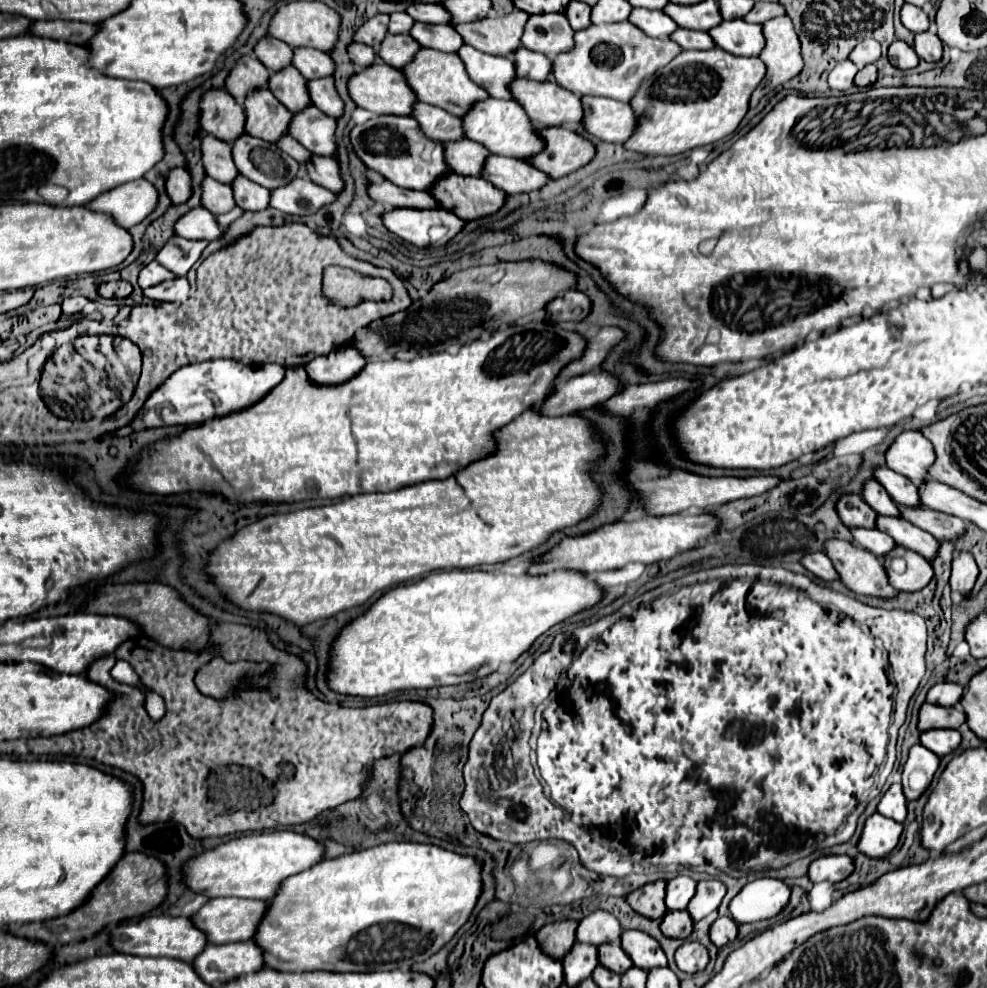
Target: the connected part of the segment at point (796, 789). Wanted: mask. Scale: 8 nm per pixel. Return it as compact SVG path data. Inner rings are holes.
M726 564L704 572L692 572L686 578L664 584L658 590L646 592L644 596L628 602L618 614L634 616L622 616L618 622L610 622L610 618L606 618L594 624L590 630L584 628L570 634L556 634L552 648L540 654L512 686L492 698L480 728L470 740L468 759L463 767L465 788L460 798L460 808L466 812L470 824L478 832L512 844L558 838L572 844L578 850L582 864L592 872L616 878L628 874L652 874L668 864L698 868L714 876L728 874L740 878L772 866L776 860L782 862L782 858L790 858L798 850L804 850L806 854L824 846L842 844L852 838L856 822L850 814L856 812L856 816L860 816L864 812L866 804L878 796L890 770L893 770L898 732L906 720L908 702L926 672L926 624L922 616L902 610L872 608L850 596L820 586L804 574L756 564ZM688 580L700 582L692 586L680 586L688 584ZM584 642L588 646L580 652L580 644ZM564 672L566 678L562 680L562 690L552 696L550 706L544 710L546 728L538 736L536 748L540 774L550 786L550 802L550 798L543 794L542 785L530 764L528 738L534 726L536 706L550 697Z

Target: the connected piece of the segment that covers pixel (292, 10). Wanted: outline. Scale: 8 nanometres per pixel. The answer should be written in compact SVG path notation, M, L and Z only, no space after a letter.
M290 2L276 12L270 24L270 36L290 44L292 48L306 46L306 48L316 48L326 54L336 48L338 32L340 32L340 14L322 2Z

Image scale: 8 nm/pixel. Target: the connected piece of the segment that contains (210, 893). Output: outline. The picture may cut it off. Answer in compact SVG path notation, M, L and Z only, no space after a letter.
M274 830L264 834L252 834L234 838L226 844L220 844L214 850L208 850L192 858L184 868L184 880L190 890L200 892L208 898L218 896L236 896L236 898L254 898L270 902L276 896L280 884L294 874L300 874L314 864L326 858L326 846L318 840L292 832L292 830Z

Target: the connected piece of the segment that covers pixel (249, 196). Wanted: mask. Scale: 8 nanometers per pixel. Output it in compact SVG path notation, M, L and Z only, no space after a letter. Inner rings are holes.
M238 176L232 184L234 188L234 198L236 198L236 204L242 208L242 210L250 210L250 212L260 212L264 208L270 208L268 200L270 200L270 190L266 190L264 186L258 186L256 182L244 178L244 176Z

